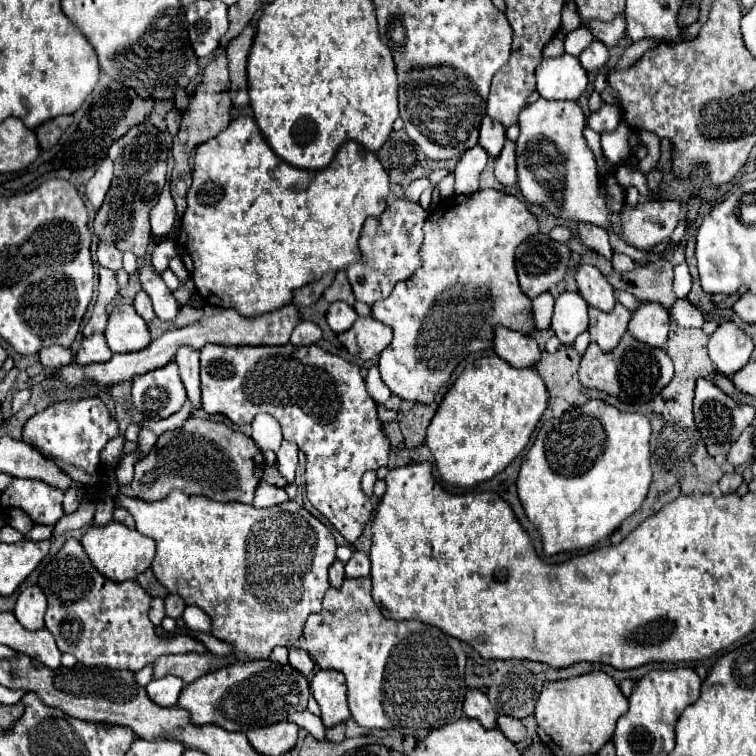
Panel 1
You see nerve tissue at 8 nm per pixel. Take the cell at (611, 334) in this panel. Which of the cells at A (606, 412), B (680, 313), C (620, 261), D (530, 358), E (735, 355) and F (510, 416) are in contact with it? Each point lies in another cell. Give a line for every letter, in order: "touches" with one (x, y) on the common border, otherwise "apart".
A: apart
B: apart
C: apart
D: apart
E: apart
F: apart

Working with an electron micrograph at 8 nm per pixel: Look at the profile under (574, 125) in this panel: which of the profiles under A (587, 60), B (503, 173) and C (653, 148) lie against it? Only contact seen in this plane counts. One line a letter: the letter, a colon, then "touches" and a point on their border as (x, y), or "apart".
A: apart
B: touches (516, 162)
C: apart

